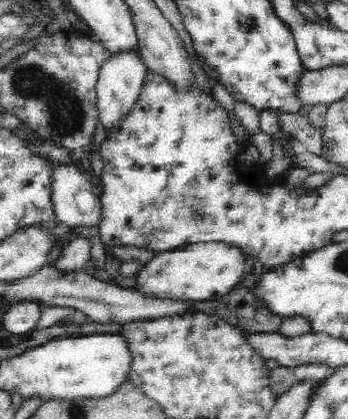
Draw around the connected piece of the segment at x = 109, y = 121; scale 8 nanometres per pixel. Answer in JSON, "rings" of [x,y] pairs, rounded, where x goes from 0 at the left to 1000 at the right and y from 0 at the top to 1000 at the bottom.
{"rings":[[[353,119],[313,131],[287,158],[276,196],[276,232],[282,234],[282,289],[307,310],[348,291],[371,272],[376,253],[399,229],[420,172],[428,165],[405,138],[397,119]]]}

